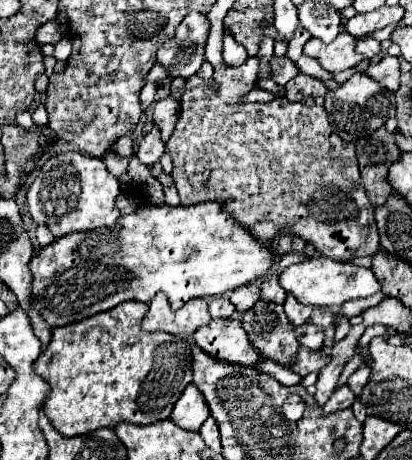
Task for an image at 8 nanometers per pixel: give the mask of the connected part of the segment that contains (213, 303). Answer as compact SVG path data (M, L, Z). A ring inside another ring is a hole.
M227 295L223 297L213 297L209 299L209 311L211 311L211 317L223 317L223 319L229 319L229 317L235 317L237 309L233 307L233 303L229 301Z

